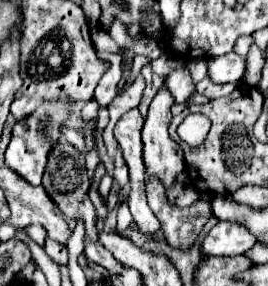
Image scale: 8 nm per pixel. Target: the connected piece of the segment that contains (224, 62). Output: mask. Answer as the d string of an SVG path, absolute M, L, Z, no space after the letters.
M235 51L209 61L209 79L213 83L239 83L245 71L245 59Z

